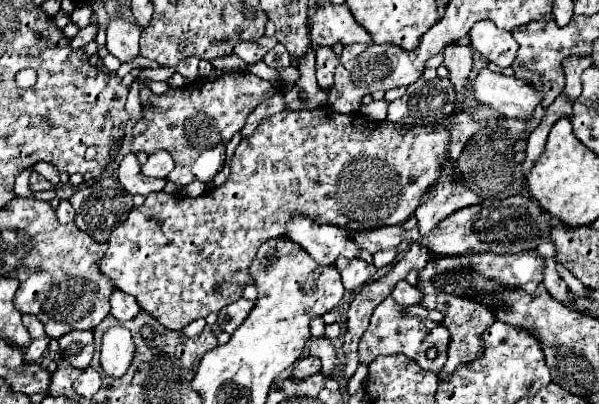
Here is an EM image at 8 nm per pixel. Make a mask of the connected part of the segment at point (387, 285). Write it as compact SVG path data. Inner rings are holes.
M411 245L411 249L405 253L405 257L401 257L401 261L387 273L387 277L381 277L381 279L377 279L377 281L373 281L373 283L367 283L367 285L363 285L363 289L353 297L353 301L351 301L351 305L349 305L349 321L347 321L347 333L345 333L345 343L343 343L343 355L345 355L345 369L343 369L343 379L345 381L349 381L351 377L353 377L353 373L357 371L357 367L359 367L359 357L357 357L357 343L359 343L359 339L363 337L363 333L367 331L367 327L369 327L369 319L371 319L371 313L373 313L373 309L383 301L383 299L387 299L389 297L389 291L393 291L393 285L397 285L399 281L403 281L405 277L407 277L407 273L409 271L415 270L419 272L422 270L429 257L429 252L425 247L421 247L421 245ZM415 257L419 257L418 262L414 260ZM405 259L407 261L412 261L412 265L405 263Z

